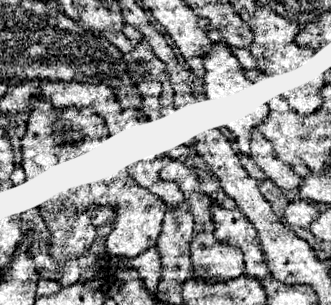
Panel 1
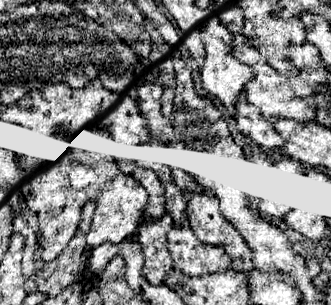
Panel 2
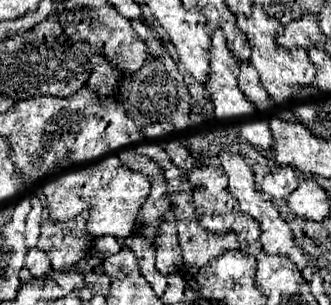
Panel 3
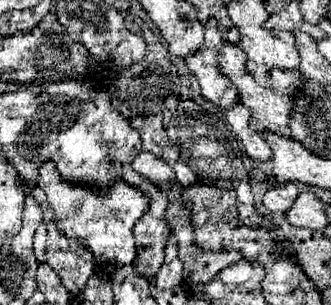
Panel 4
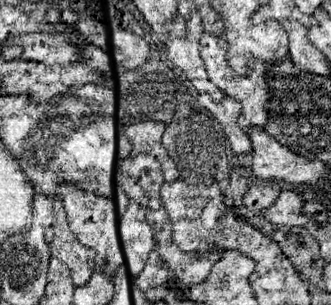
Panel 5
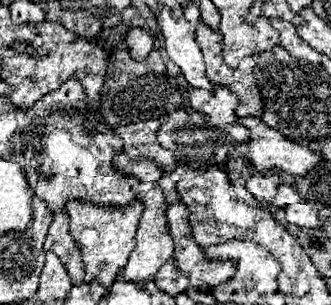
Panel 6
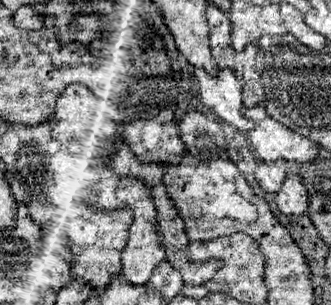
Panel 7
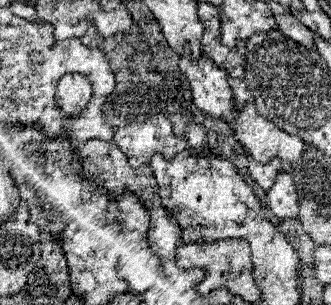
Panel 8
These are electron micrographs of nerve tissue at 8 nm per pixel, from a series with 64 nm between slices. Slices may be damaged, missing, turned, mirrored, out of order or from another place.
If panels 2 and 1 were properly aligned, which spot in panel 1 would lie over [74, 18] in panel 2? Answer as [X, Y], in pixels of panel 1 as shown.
[51, 12]

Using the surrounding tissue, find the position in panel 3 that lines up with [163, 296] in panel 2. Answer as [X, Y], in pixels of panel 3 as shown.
[173, 287]

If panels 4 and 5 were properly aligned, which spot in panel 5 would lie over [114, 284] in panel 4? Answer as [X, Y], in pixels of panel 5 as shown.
[117, 278]

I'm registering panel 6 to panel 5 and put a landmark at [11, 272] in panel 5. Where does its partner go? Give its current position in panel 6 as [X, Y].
[5, 273]

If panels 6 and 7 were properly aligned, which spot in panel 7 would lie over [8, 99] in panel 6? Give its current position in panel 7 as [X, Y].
[13, 108]

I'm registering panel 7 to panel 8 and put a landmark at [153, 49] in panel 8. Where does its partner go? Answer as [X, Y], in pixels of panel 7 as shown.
[158, 46]

